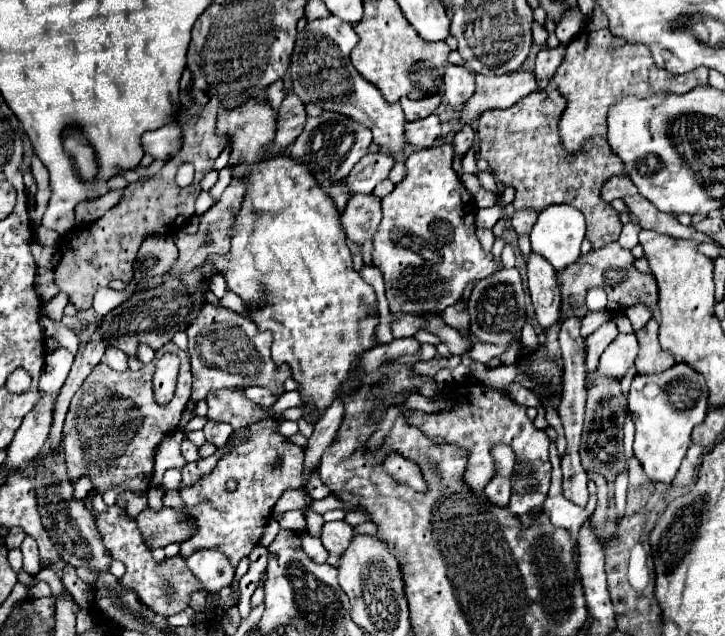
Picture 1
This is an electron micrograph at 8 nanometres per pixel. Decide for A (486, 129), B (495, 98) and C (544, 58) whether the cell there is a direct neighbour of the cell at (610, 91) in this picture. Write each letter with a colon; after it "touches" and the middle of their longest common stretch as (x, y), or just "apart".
A: touches (559, 121)
B: apart
C: touches (560, 62)

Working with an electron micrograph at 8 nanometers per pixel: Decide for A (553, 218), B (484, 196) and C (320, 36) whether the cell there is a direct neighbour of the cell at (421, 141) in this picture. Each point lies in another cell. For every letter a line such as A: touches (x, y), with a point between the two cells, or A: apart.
A: apart
B: apart
C: touches (403, 132)

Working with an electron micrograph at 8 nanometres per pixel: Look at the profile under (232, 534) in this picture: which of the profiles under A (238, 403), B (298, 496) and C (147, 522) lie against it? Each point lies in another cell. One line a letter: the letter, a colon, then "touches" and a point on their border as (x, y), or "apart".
A: touches (255, 423)
B: touches (280, 497)
C: touches (195, 533)

